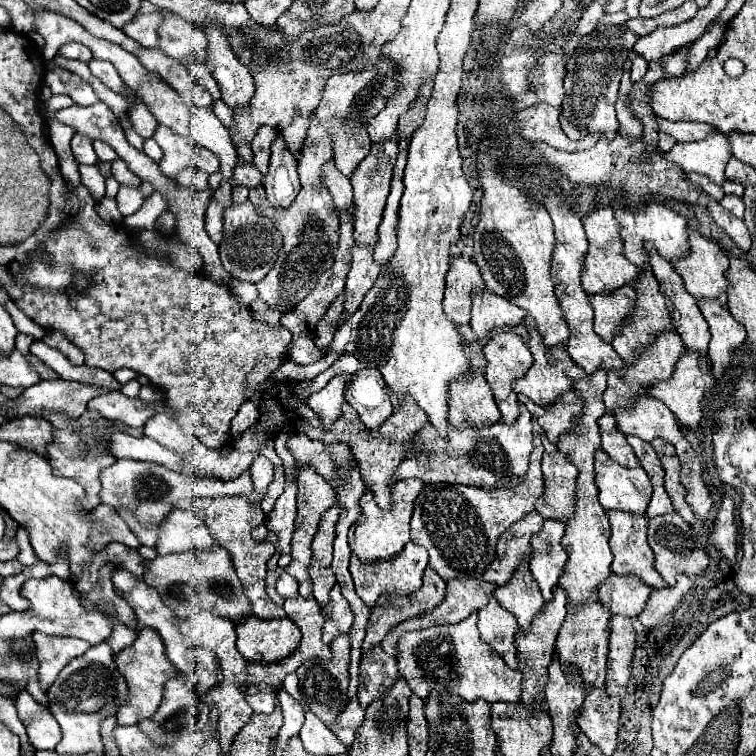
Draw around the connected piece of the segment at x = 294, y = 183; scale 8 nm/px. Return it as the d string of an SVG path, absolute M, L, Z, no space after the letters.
M277 134L277 138L271 144L271 160L269 160L269 172L263 180L263 188L267 192L267 200L273 206L287 208L301 188L299 174L297 174L297 160L289 152L285 138Z

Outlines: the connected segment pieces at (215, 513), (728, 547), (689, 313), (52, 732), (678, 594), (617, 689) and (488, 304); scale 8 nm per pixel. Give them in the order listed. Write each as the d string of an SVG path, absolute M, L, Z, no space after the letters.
M229 496L229 498L199 498L199 516L203 516L209 532L215 536L219 546L223 546L231 554L233 568L243 584L243 594L249 598L253 606L253 614L263 620L283 618L285 612L279 608L265 592L265 572L267 560L273 556L271 544L259 544L251 538L251 528L265 522L265 512L259 504L247 502L245 496Z
M723 498L721 508L715 516L713 522L713 530L709 532L709 544L715 546L721 556L725 558L733 558L737 554L737 524L735 524L735 502L733 498Z
M645 242L643 246L645 246L645 252L649 254L649 264L651 264L651 268L653 268L653 274L655 274L655 278L657 278L657 282L659 282L659 290L661 290L661 294L663 294L663 298L665 298L667 312L669 312L669 318L671 318L671 322L673 322L675 332L683 338L683 344L685 344L687 348L693 348L693 350L699 350L701 354L707 354L709 326L705 324L705 318L701 316L695 298L685 290L681 276L675 272L675 268L673 268L665 258L661 258L661 256L657 254L657 250L653 248L653 244Z
M21 690L15 698L15 708L27 728L27 736L37 750L55 750L61 740L61 728L51 710L39 704L29 692Z
M679 574L675 586L653 590L647 604L645 604L645 608L643 608L643 612L637 616L639 622L647 628L655 626L657 620L661 620L669 612L673 612L673 608L679 606L679 602L683 600L683 596L687 594L687 590L691 586L693 586L693 580L687 574Z
M611 616L609 634L609 654L607 654L607 680L605 690L609 696L625 696L627 680L631 674L631 660L635 652L635 628L629 616Z
M485 288L473 294L473 310L469 324L479 340L487 340L493 334L493 330L521 324L525 314L525 310L517 308L503 296L493 294Z

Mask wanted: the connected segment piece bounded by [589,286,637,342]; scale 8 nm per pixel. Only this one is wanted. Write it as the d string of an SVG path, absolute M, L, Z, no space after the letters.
M621 286L609 294L591 296L589 302L595 312L593 328L605 342L613 340L615 328L619 328L623 324L625 314L631 312L635 300L637 300L637 292L633 286Z

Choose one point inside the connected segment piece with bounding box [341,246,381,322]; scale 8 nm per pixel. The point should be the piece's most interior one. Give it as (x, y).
(364, 270)

